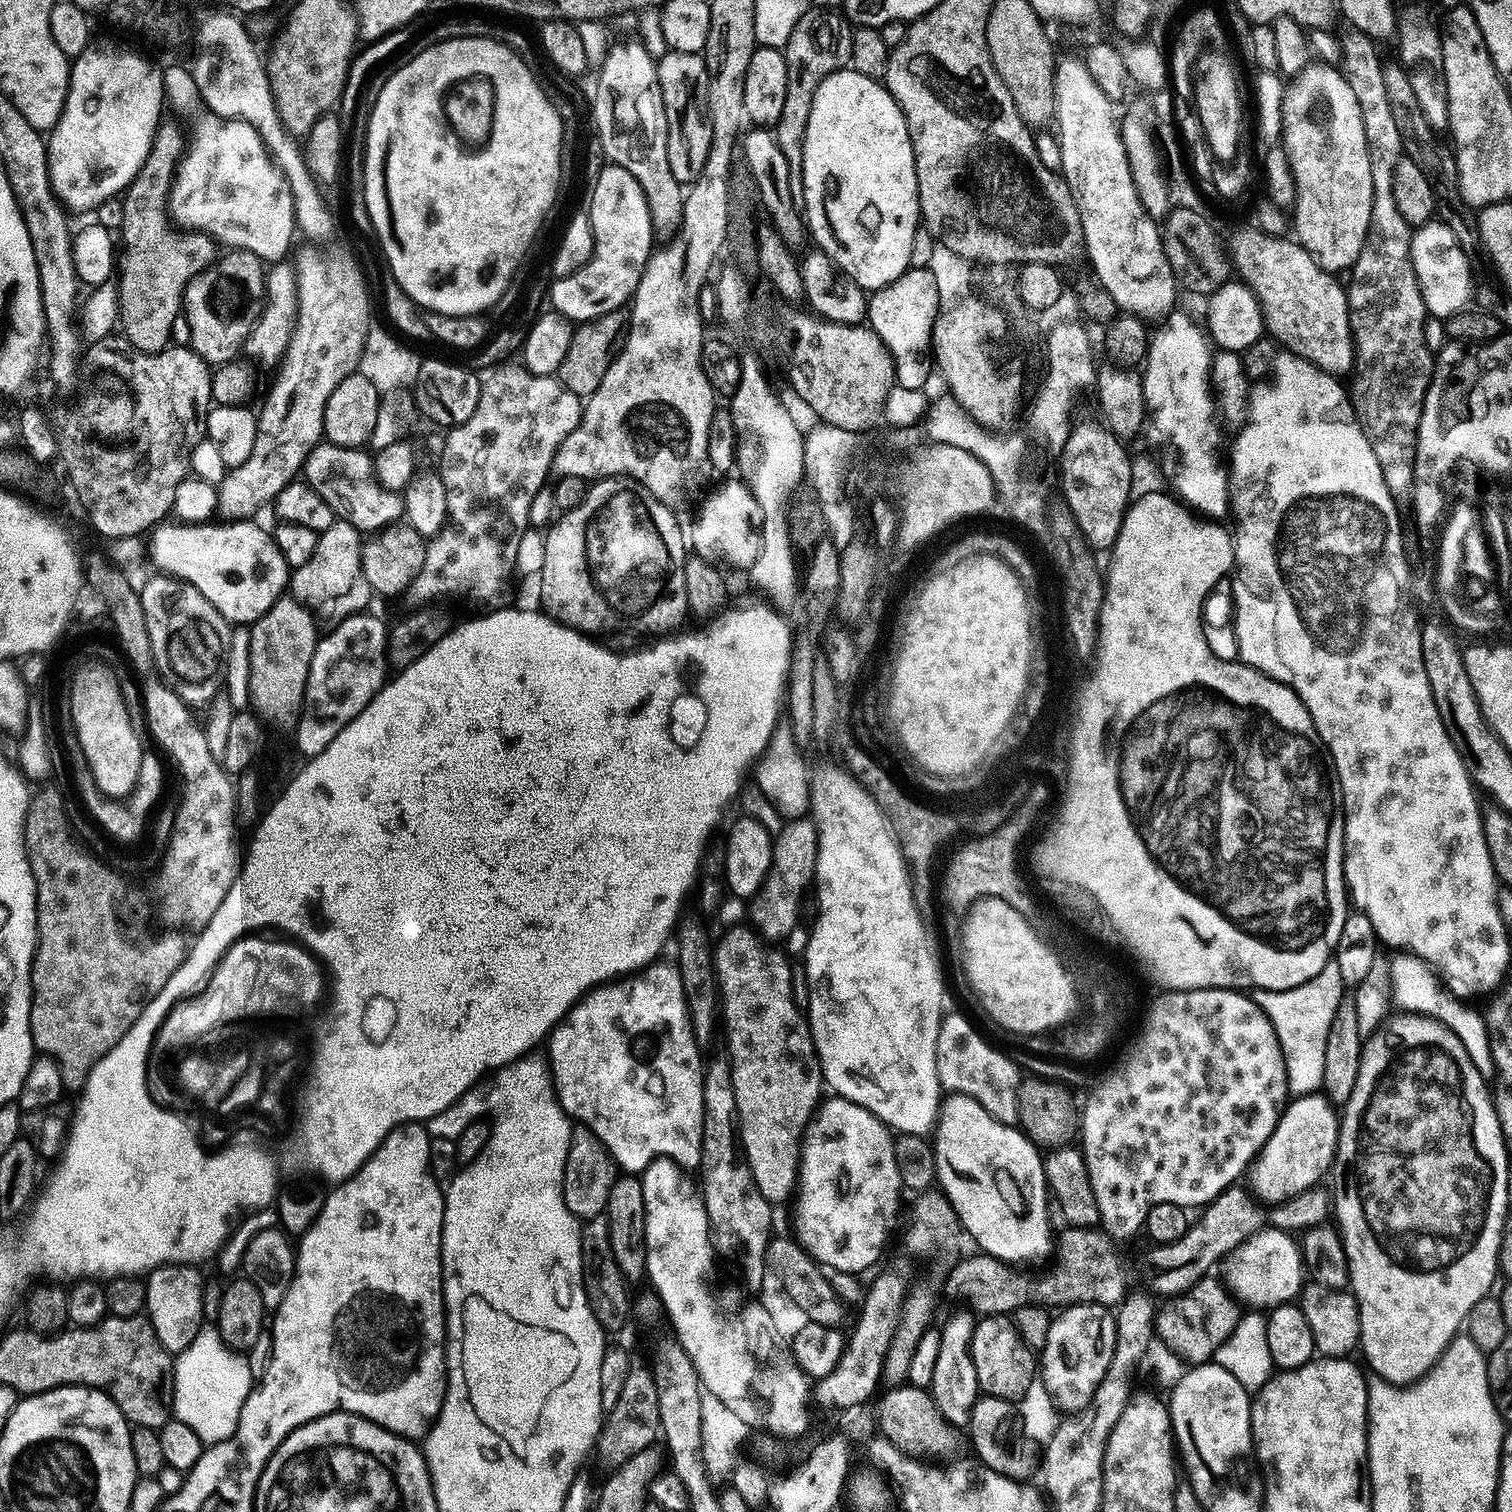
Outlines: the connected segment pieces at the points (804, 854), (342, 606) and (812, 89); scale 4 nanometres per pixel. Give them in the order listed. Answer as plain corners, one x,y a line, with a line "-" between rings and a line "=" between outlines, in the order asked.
812,818
789,819
772,842
772,865
764,879
764,885
750,900
751,927
769,942
780,942
796,928
804,895
809,895
816,879
818,858
818,830
=
337,518
325,532
317,535
314,554
310,554
310,562
306,562
306,566
298,566
291,573
291,595
312,608
321,621
339,622
345,620
347,616
363,613
367,609
364,607
367,606
368,599
373,599
374,596
363,570
363,549
360,529
=
817,6
808,8
782,49
788,71
786,102
782,102
782,114
774,125
774,135
782,154
786,154
786,162
790,166
790,194
798,206
804,203
804,139
806,122
810,122
810,106
814,106
814,94
830,73
840,71
852,59
854,28
847,15
837,12

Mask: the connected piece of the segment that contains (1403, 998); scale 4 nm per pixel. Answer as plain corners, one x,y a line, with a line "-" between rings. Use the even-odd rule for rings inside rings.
1396,954
1391,957
1389,974
1392,979
1392,997
1395,1007
1408,1014
1429,1016
1441,1020
1462,1046
1466,1046
1466,1054
1470,1054
1470,1062
1474,1062
1476,1069
1486,1078
1493,1075
1492,1051
1488,1037
1488,1022
1463,1001
1457,1000
1441,983
1435,972
1429,968
1426,961
1411,954

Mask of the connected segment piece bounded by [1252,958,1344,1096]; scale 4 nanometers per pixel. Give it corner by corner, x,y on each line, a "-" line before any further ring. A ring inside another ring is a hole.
1334,958
1314,978
1298,987
1288,988
1286,991
1253,991
1253,1000
1265,1013
1278,1036
1287,1070
1288,1092
1291,1095
1311,1095
1323,1085
1326,1039
1343,991
1340,966

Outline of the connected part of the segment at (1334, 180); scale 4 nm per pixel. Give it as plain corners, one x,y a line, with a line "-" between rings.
1313,63
1295,77
1284,89
1284,130
1282,146
1288,154
1296,182
1294,239
1316,259
1322,268
1333,274
1351,269
1368,236
1372,213
1372,183
1370,182
1370,154
1366,130
1362,126
1362,110
1354,90
1346,82
1339,67
1327,68

